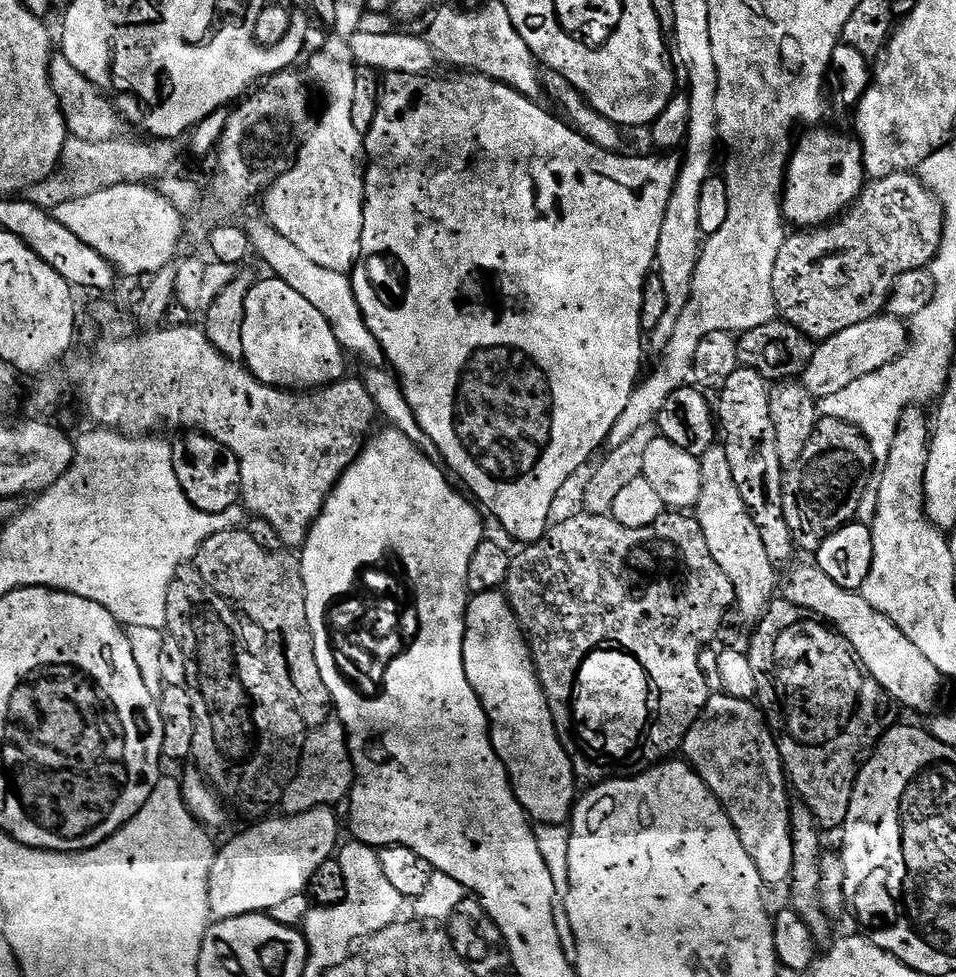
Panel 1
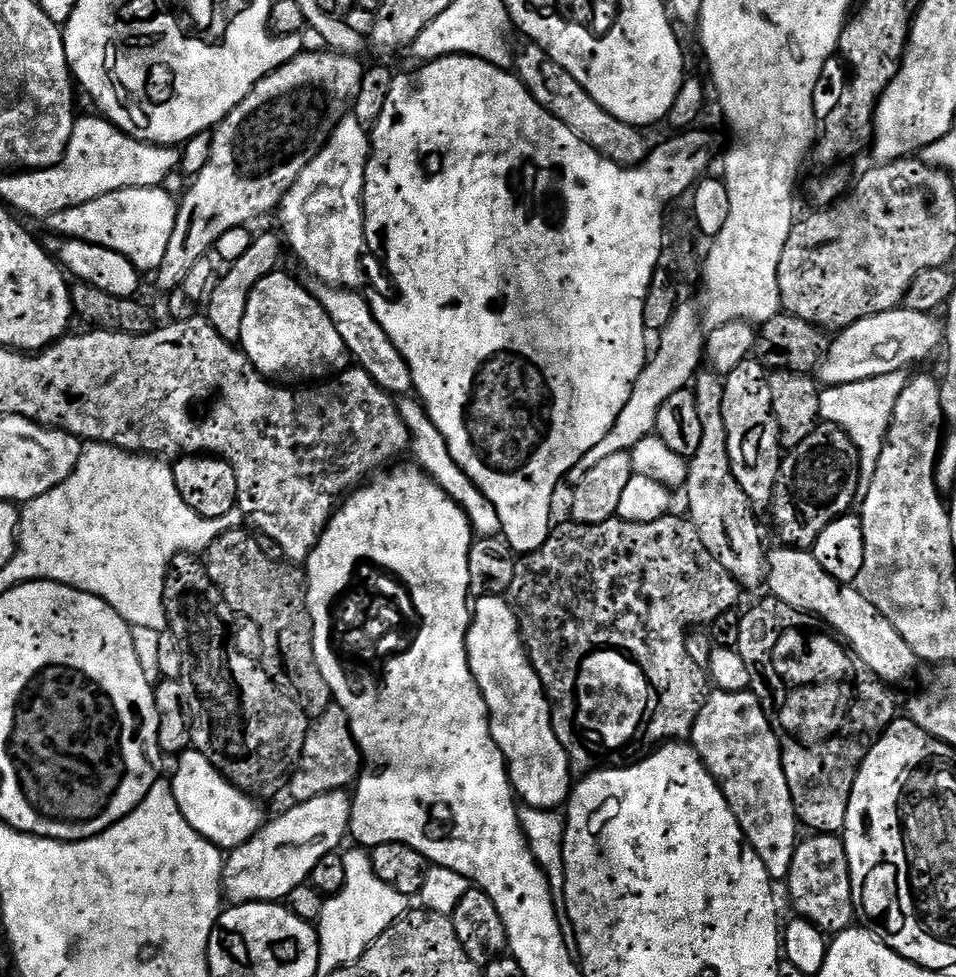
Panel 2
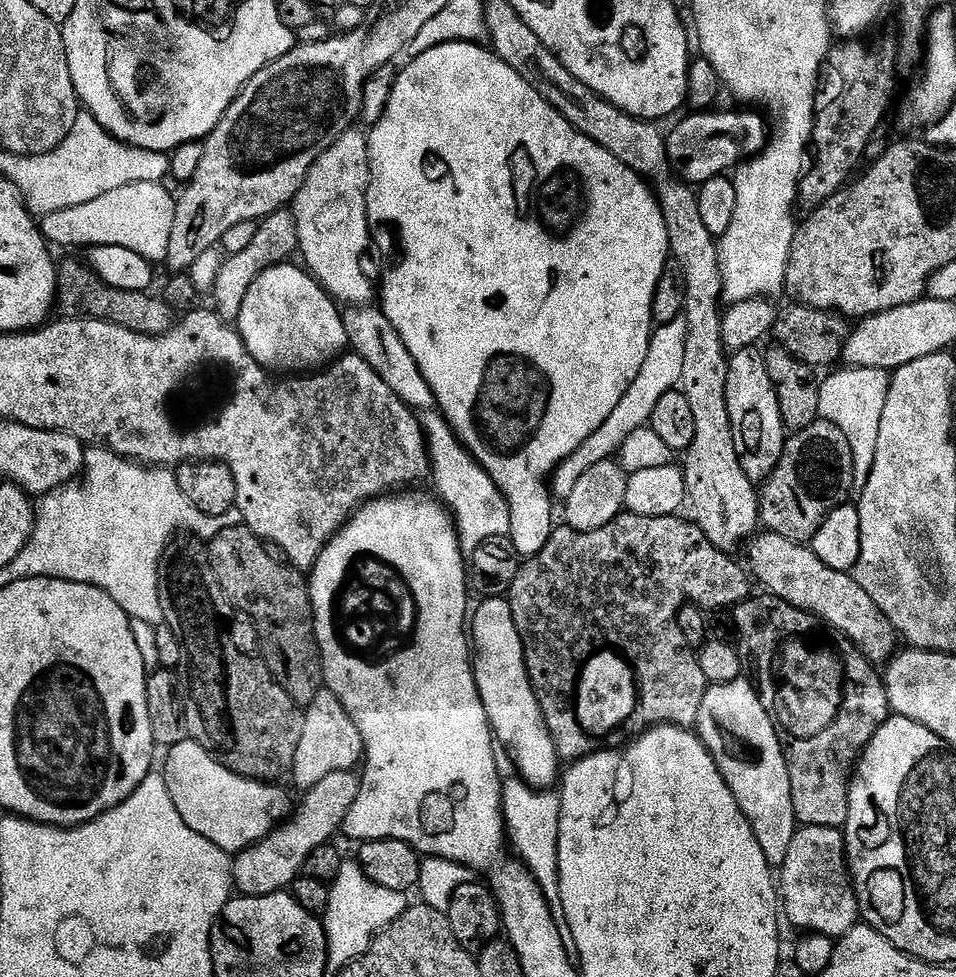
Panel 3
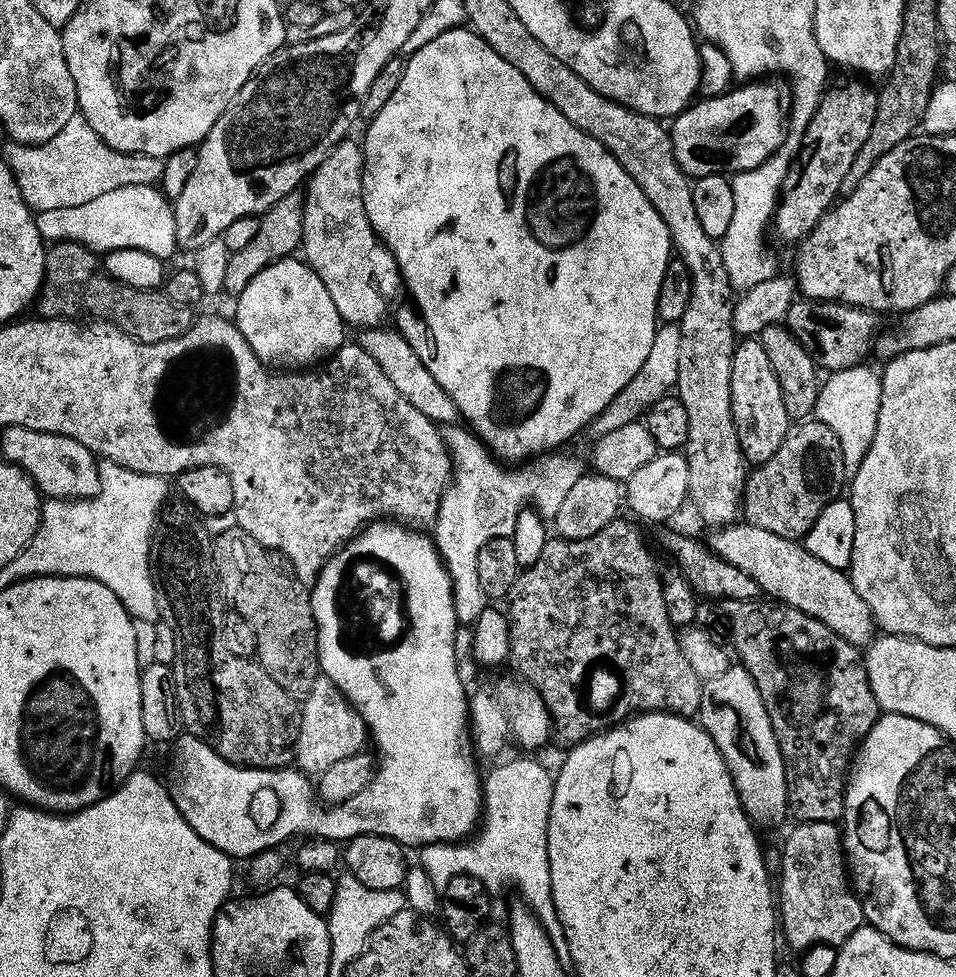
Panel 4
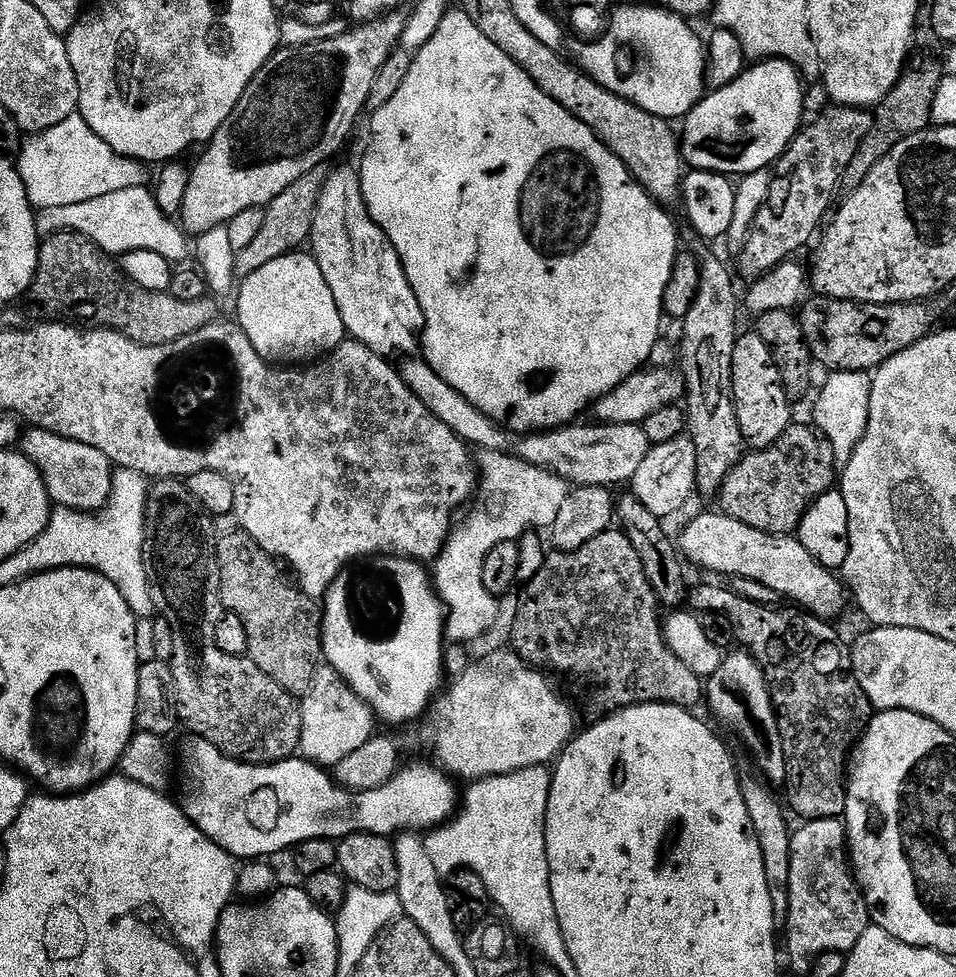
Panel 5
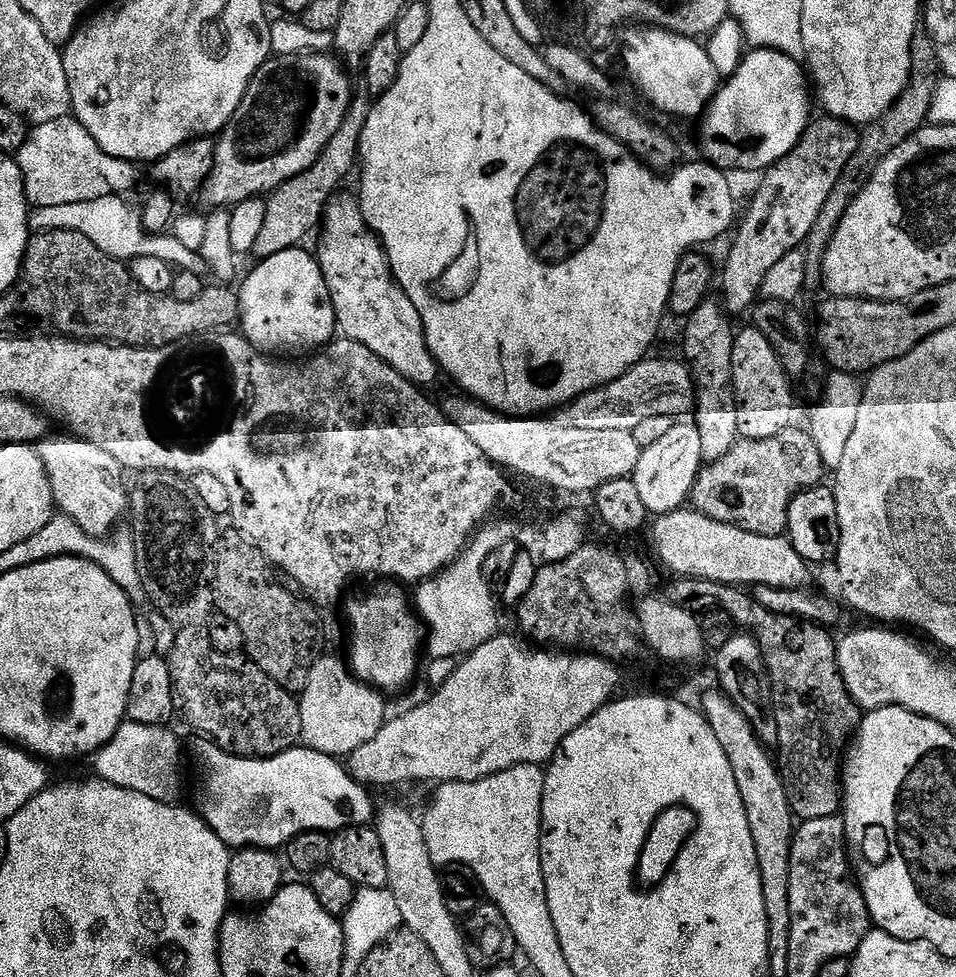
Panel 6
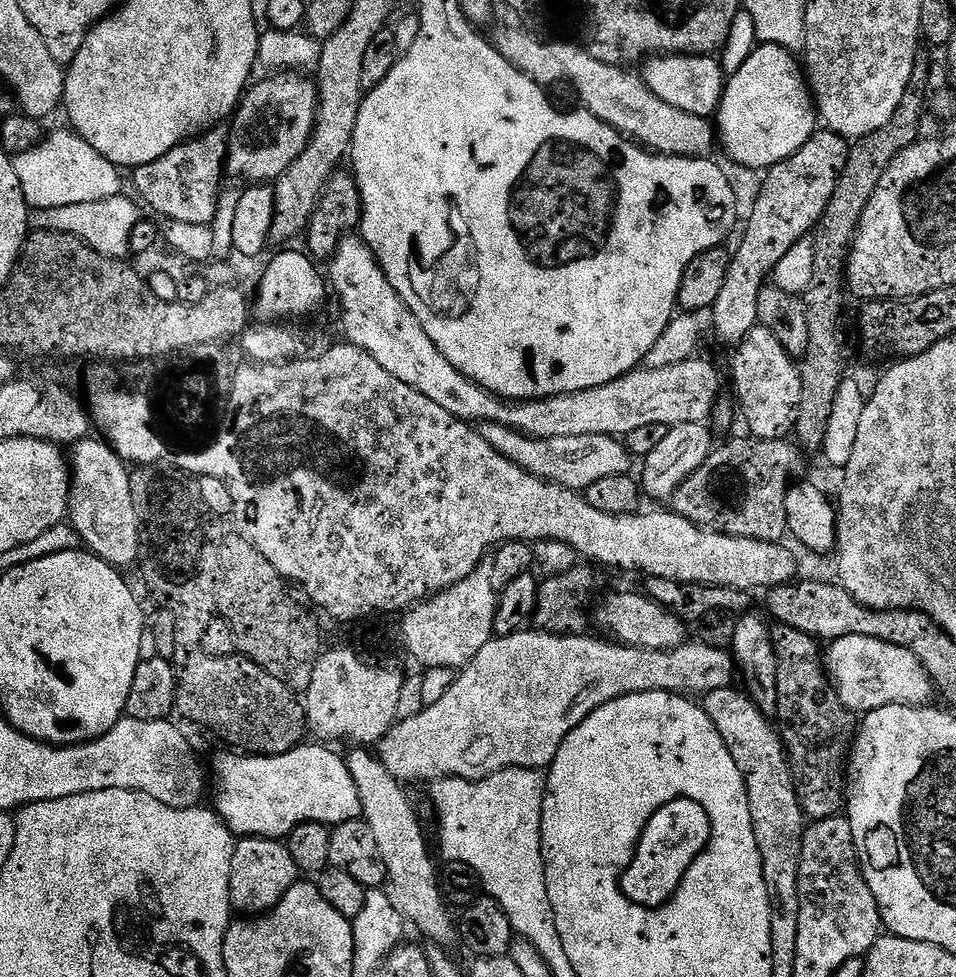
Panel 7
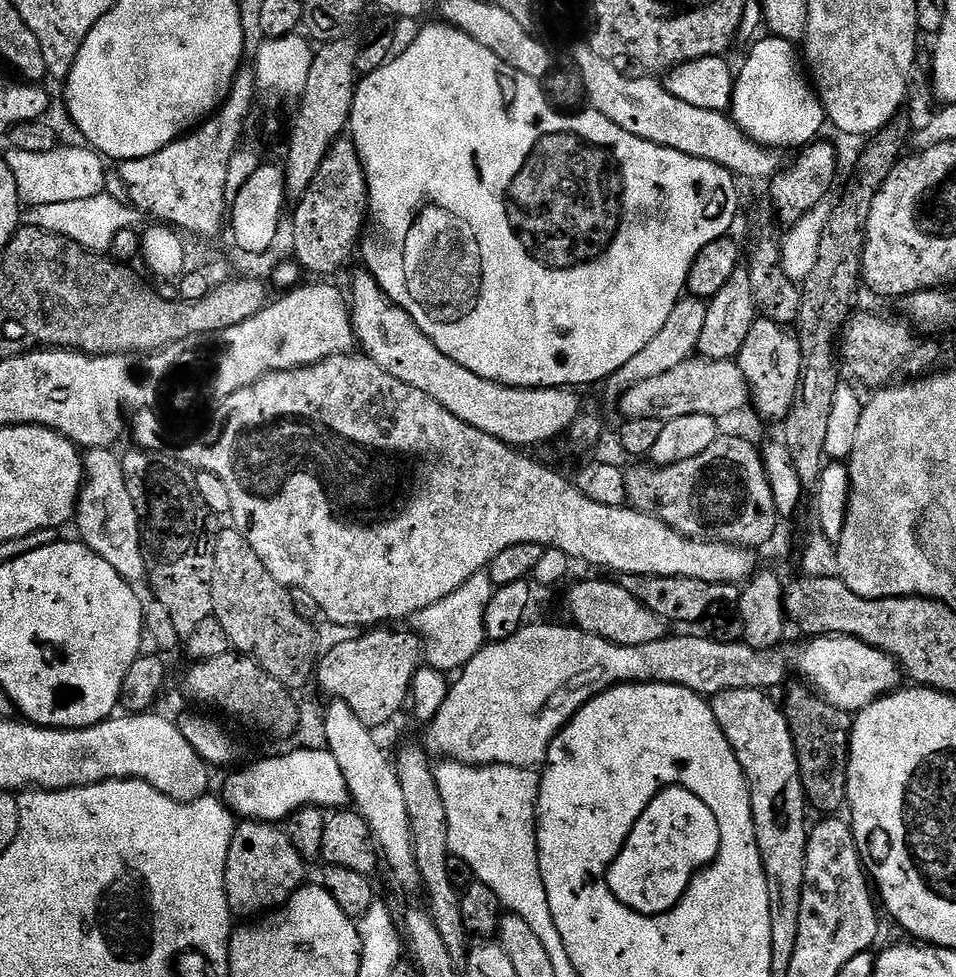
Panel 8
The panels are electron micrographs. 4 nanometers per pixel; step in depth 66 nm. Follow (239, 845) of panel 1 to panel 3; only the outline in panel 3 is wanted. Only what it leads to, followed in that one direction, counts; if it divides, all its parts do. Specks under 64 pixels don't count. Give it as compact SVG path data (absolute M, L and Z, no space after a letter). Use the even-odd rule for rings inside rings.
M355 771L339 772L322 778L318 786L307 789L300 809L293 811L290 822L285 822L252 848L239 853L232 862L235 887L246 896L265 896L285 891L303 873L304 863L314 850L327 845L335 832L344 826L344 819L360 793L361 777Z

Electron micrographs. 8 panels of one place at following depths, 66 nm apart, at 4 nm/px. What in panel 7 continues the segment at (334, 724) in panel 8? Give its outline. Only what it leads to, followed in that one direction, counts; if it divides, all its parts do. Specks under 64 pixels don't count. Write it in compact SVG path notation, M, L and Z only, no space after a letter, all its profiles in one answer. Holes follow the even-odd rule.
M354 748L351 749L352 751L350 754L347 753L346 756L346 761L348 765L348 770L349 774L351 775L352 778L352 783L353 783L353 789L354 791L359 794L359 802L360 802L360 809L361 809L361 815L362 818L367 822L367 824L370 826L370 830L373 831L374 838L377 839L377 845L378 845L378 850L381 851L381 855L383 858L383 862L386 863L386 870L388 872L388 878L386 881L389 893L392 898L392 903L400 910L401 915L404 916L404 918L407 921L410 921L412 923L412 920L415 924L415 926L418 928L419 932L426 936L426 940L430 941L433 944L437 944L440 947L443 948L450 948L450 945L456 944L457 940L459 939L459 931L458 931L458 926L457 923L455 922L454 916L451 916L450 912L451 909L448 907L446 898L443 894L443 889L439 885L439 875L438 875L438 868L437 865L433 864L432 858L430 856L430 852L428 850L428 844L426 842L426 838L424 836L424 832L422 830L422 826L420 824L420 820L403 788L403 783L399 780L396 780L392 774L384 766L382 766L380 759L377 755L372 755L368 752L367 749L364 748Z

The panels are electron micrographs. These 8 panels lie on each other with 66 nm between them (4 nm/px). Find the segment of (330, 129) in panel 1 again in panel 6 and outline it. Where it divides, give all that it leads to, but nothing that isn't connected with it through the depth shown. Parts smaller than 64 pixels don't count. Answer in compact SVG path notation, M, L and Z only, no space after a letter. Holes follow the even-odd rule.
M343 192L333 196L324 210L318 251L320 269L334 302L336 327L343 339L366 346L413 384L432 384L438 365L428 349L422 318L388 265L388 253L369 228L359 199Z

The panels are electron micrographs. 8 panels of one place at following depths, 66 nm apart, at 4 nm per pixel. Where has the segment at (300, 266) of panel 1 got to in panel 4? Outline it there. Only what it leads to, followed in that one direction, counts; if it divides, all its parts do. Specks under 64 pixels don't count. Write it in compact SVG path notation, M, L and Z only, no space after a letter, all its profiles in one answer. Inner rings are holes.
M381 326L361 331L358 337L360 347L366 350L366 354L370 354L370 358L374 358L374 362L378 362L378 366L382 366L382 374L390 378L390 382L402 393L402 398L410 402L410 406L417 408L421 414L426 414L426 418L430 418L438 425L460 424L462 417L458 406L454 406L450 394L446 394L446 390L438 386L434 374L426 370L422 358L414 354L414 346L410 346L410 342L400 331L387 332L386 329L387 327Z

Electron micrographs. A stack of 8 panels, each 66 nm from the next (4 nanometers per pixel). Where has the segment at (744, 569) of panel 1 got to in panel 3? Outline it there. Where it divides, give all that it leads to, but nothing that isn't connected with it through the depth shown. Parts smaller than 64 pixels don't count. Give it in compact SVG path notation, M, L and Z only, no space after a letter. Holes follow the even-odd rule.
M668 176L662 177L657 184L654 184L654 195L660 203L662 218L666 222L671 259L676 260L678 266L682 266L682 278L686 278L684 316L688 321L688 349L679 387L684 393L686 402L690 402L690 411L694 413L694 442L689 446L683 457L684 464L682 463L686 482L686 500L690 508L692 504L693 514L691 515L694 517L694 523L702 530L702 534L706 534L706 538L710 538L710 542L718 550L732 554L735 553L735 548L742 547L744 543L745 547L761 527L760 497L757 485L750 478L746 478L746 470L742 470L738 450L734 450L734 430L730 426L730 410L726 406L726 378L730 356L723 344L724 312L720 304L722 305L724 300L724 291L722 290L720 249L717 237L712 235L702 220L697 189L678 178Z

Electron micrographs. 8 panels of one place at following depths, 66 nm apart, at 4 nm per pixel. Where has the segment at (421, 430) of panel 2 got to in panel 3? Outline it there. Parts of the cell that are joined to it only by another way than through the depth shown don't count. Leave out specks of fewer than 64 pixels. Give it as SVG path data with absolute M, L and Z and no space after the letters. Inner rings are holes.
M429 410L419 413L420 425L424 431L424 442L428 446L428 459L432 461L431 483L436 483L435 495L448 509L460 536L460 547L470 554L482 542L490 538L508 536L510 528L510 510L504 501L504 495L496 483L482 470L482 466L460 443L455 430L439 411Z

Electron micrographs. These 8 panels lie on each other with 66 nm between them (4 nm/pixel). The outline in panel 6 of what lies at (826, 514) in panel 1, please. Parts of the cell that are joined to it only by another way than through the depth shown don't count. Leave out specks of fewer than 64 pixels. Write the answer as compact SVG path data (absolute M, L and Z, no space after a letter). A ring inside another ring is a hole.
M793 426L774 434L774 438L737 440L730 454L700 469L690 504L706 518L714 518L714 522L726 522L750 530L750 534L783 536L788 530L788 511L794 498L807 488L817 487L824 475L818 442L814 442L811 431Z

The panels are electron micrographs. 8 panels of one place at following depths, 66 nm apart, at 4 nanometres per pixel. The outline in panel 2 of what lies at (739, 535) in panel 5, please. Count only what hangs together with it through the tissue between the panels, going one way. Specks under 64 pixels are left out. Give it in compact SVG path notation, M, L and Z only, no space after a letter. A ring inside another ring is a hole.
M776 546L773 552L771 549L766 556L766 588L772 591L769 593L775 599L786 602L786 606L794 606L794 610L799 612L810 612L823 621L839 639L850 645L852 651L858 654L858 658L862 658L862 662L866 662L872 673L885 684L897 686L896 684L902 683L918 667L914 650L908 645L906 638L902 638L902 634L894 630L892 623L873 604L862 598L857 588L830 578L830 574L826 574L822 566L818 566L818 558L814 558L811 551L787 546Z

